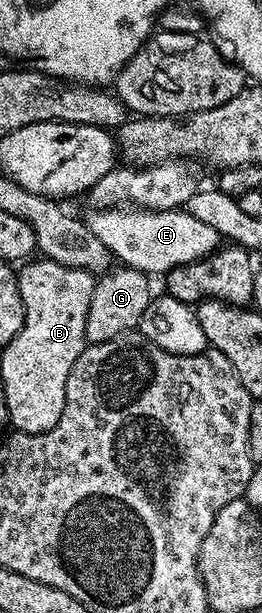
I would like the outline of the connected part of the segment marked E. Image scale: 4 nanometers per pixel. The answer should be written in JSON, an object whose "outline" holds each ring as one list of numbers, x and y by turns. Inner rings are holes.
{"outline":[[113,208,93,213,86,226,96,242,106,244,109,255,126,266,142,270,149,276,167,275,169,270,187,262,207,258,221,245,220,233,202,220,194,220,187,209,146,210,143,208]]}

